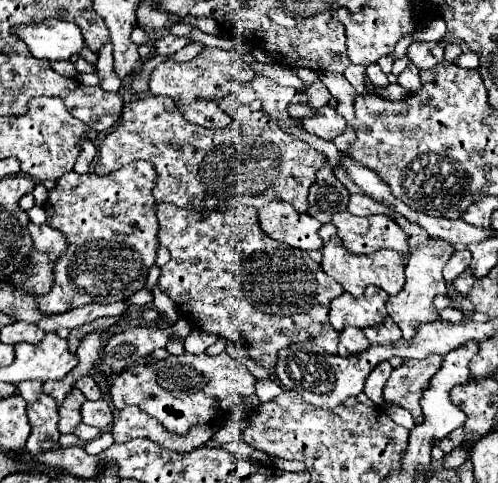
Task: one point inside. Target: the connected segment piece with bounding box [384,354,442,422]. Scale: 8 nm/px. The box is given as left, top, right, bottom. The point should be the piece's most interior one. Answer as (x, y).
(405, 387)

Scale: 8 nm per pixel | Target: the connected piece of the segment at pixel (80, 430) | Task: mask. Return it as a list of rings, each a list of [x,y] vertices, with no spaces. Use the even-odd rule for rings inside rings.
[[[80,424],[80,426],[74,430],[74,434],[76,434],[76,436],[80,436],[80,440],[84,440],[84,442],[98,438],[98,436],[100,436],[100,432],[102,432],[100,428],[90,428],[88,424]]]

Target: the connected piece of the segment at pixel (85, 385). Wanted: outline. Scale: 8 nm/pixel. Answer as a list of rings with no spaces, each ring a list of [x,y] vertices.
[[[90,376],[76,380],[74,386],[76,386],[78,390],[82,390],[88,400],[102,400],[102,398],[104,398],[104,390],[102,390],[100,384],[98,384],[94,378],[90,378]]]

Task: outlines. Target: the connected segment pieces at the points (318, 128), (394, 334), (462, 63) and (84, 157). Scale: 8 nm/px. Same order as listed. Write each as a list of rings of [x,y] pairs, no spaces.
[[[332,106],[318,108],[318,114],[310,120],[304,120],[302,124],[310,134],[320,136],[322,140],[334,140],[346,128],[346,120]]]
[[[386,318],[384,324],[364,328],[364,334],[366,334],[366,338],[368,338],[372,344],[394,344],[398,338],[402,338],[400,328],[398,328],[390,318]]]
[[[466,52],[466,54],[458,56],[456,64],[458,64],[460,68],[476,69],[479,66],[479,56],[474,54],[474,52]]]
[[[84,140],[80,144],[80,148],[82,148],[82,152],[80,152],[80,156],[78,156],[76,164],[74,164],[74,172],[90,172],[90,164],[92,164],[92,160],[96,156],[96,146],[92,142]]]

